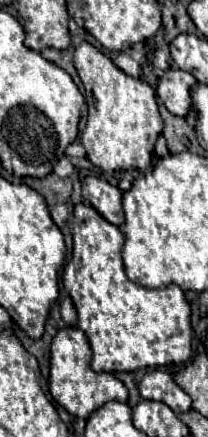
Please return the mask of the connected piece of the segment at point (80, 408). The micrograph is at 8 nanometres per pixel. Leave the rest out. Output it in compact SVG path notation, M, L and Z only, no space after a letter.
M63 328L51 342L51 378L49 392L53 400L63 406L71 416L89 418L91 412L99 410L107 400L127 402L129 392L121 380L109 372L93 372L91 366L91 346L87 336L79 328Z

